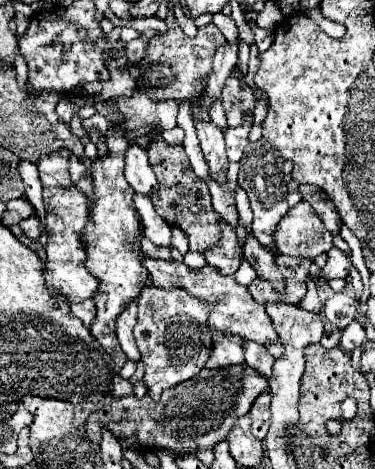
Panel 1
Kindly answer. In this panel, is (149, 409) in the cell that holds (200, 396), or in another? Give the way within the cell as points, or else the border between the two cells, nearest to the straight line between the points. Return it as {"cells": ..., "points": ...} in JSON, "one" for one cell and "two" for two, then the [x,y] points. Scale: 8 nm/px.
{"cells":"one","points":[[154,414]]}

